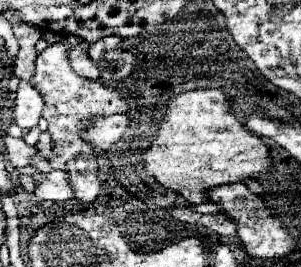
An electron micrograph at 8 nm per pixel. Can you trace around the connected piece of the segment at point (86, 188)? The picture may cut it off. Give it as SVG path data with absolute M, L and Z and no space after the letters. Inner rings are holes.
M65 39L51 43L43 53L37 57L37 71L31 83L37 83L39 91L45 95L45 109L43 117L49 123L49 133L51 133L51 157L49 163L53 169L63 169L69 171L71 175L71 187L75 191L75 197L83 203L95 201L101 189L101 177L99 177L99 165L97 165L97 155L87 143L81 133L91 125L95 117L109 117L109 111L113 109L117 115L117 103L121 109L121 99L123 99L123 89L119 91L109 91L99 79L81 79L71 67L69 61L69 45ZM107 111L107 115L99 115Z

